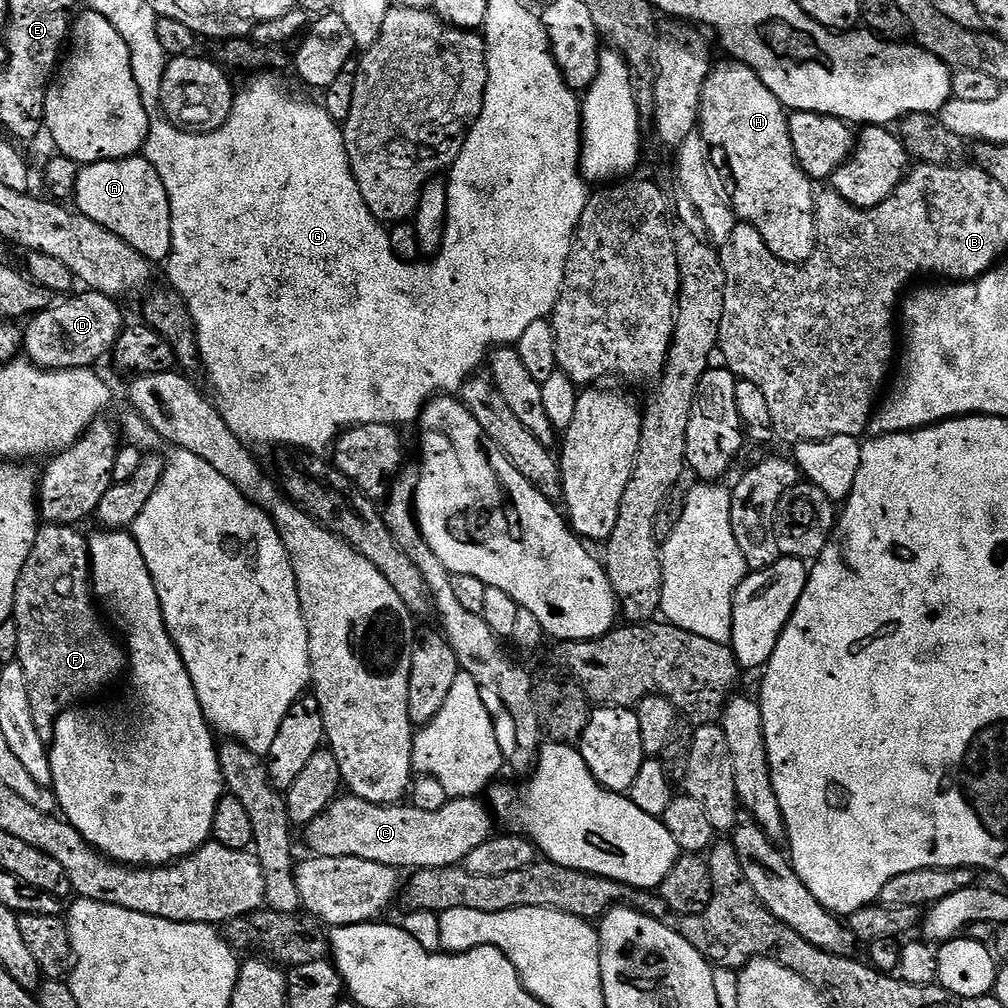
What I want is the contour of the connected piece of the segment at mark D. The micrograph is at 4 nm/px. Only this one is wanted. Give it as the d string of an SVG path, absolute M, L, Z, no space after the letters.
M84 290L81 293L81 296L61 299L64 300L61 304L60 301L53 303L51 308L35 313L27 321L23 351L36 367L50 372L92 368L115 349L116 340L126 327L124 316L116 305L119 303L101 292Z

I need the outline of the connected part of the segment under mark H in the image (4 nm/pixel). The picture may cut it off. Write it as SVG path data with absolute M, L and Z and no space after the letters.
M739 62L728 63L732 64L717 63L706 78L706 86L702 86L699 135L703 136L709 149L716 151L717 148L724 155L732 171L736 189L730 195L730 203L737 217L762 234L766 246L779 260L788 264L804 264L814 254L816 245L817 193L812 192L813 181L809 180L796 161L788 129L789 113L753 68Z

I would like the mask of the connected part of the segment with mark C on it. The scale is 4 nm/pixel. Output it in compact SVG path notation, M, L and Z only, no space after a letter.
M344 794L333 800L327 812L314 823L307 825L308 844L317 856L357 856L366 858L366 862L382 862L397 870L455 868L463 865L470 850L478 850L478 846L493 835L493 817L480 802L476 798L452 798L440 810L426 813L413 806L371 804L357 796Z

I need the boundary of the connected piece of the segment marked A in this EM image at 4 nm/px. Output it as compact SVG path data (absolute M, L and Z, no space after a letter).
M143 155L83 165L78 174L74 204L80 215L98 222L98 226L125 240L149 262L167 261L172 249L170 202L162 178L158 178L154 166L150 166Z

